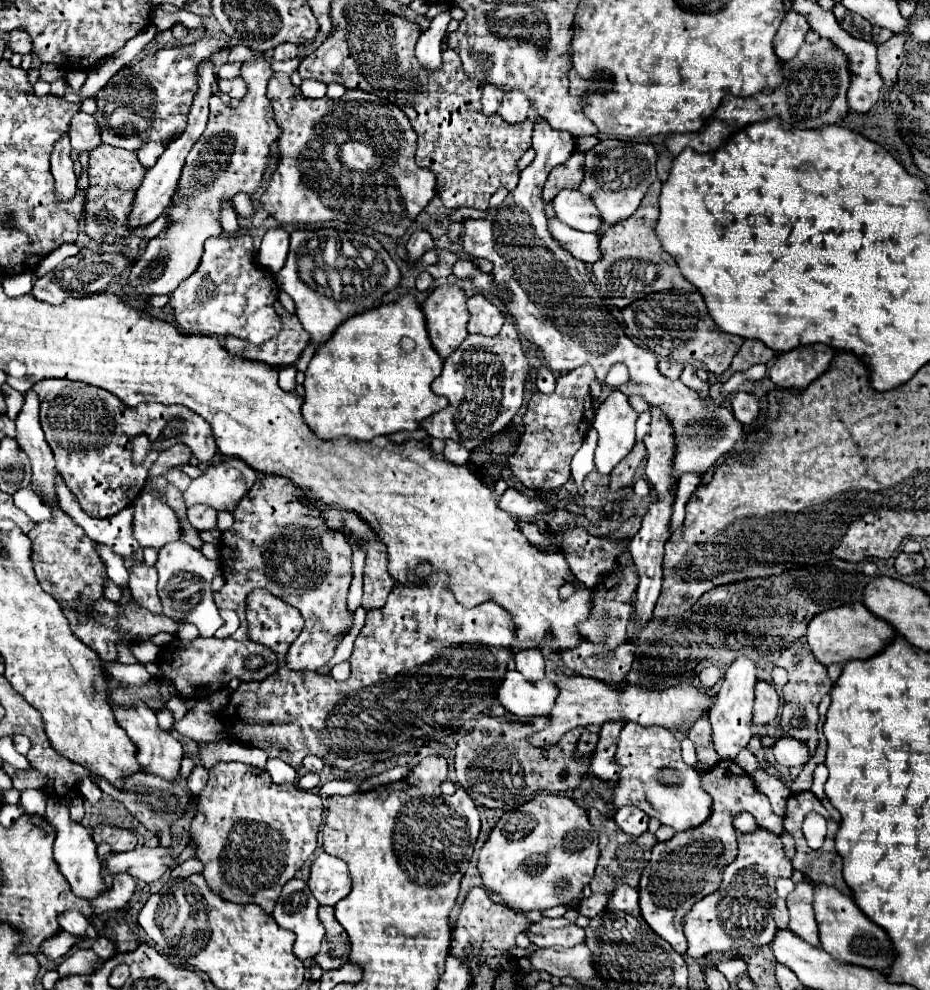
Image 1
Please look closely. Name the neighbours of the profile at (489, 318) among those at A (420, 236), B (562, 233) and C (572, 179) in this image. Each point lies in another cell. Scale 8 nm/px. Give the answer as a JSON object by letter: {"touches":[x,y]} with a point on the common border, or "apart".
{"A":"apart","B":"apart","C":"apart"}

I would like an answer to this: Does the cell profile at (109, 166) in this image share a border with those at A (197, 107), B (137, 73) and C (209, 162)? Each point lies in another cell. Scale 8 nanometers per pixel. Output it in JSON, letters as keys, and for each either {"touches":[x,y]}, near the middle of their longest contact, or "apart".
{"A":{"touches":[133,202]},"B":{"touches":[118,147]},"C":"apart"}

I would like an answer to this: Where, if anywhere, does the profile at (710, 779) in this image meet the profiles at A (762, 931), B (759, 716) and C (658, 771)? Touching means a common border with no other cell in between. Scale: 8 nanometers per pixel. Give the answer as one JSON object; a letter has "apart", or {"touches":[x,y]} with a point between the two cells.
{"A":{"touches":[708,894]},"B":"apart","C":{"touches":[711,807]}}

